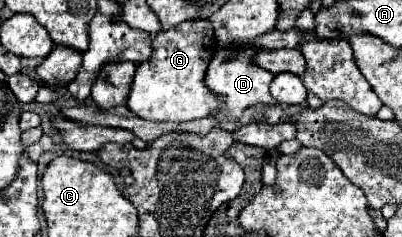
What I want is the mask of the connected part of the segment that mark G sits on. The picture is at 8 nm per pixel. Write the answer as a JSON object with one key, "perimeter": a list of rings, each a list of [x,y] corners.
{"perimeter":[[[209,19],[183,21],[169,31],[159,31],[153,37],[151,59],[137,65],[127,107],[147,121],[173,123],[203,119],[211,113],[217,113],[225,101],[223,97],[217,97],[217,93],[209,93],[209,89],[205,89],[205,71],[213,55],[213,47],[205,43],[211,43],[211,35],[213,29]]]}

